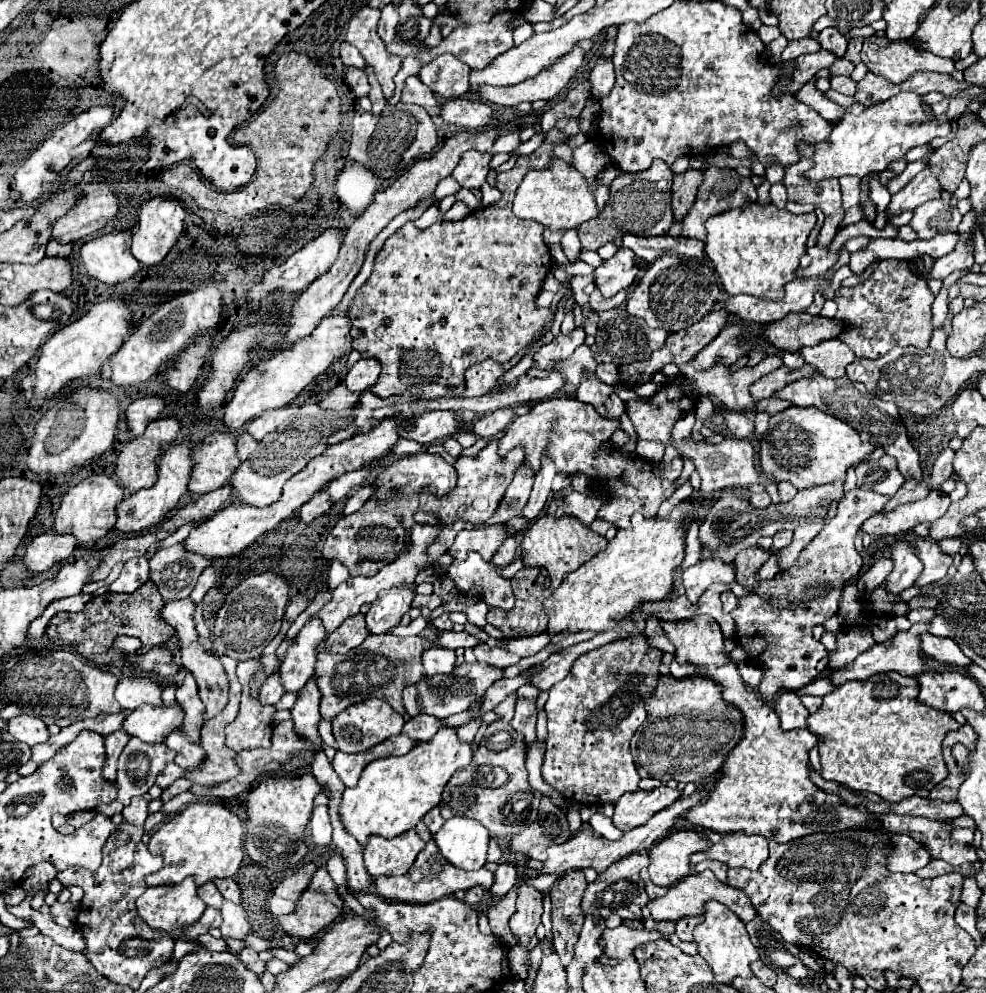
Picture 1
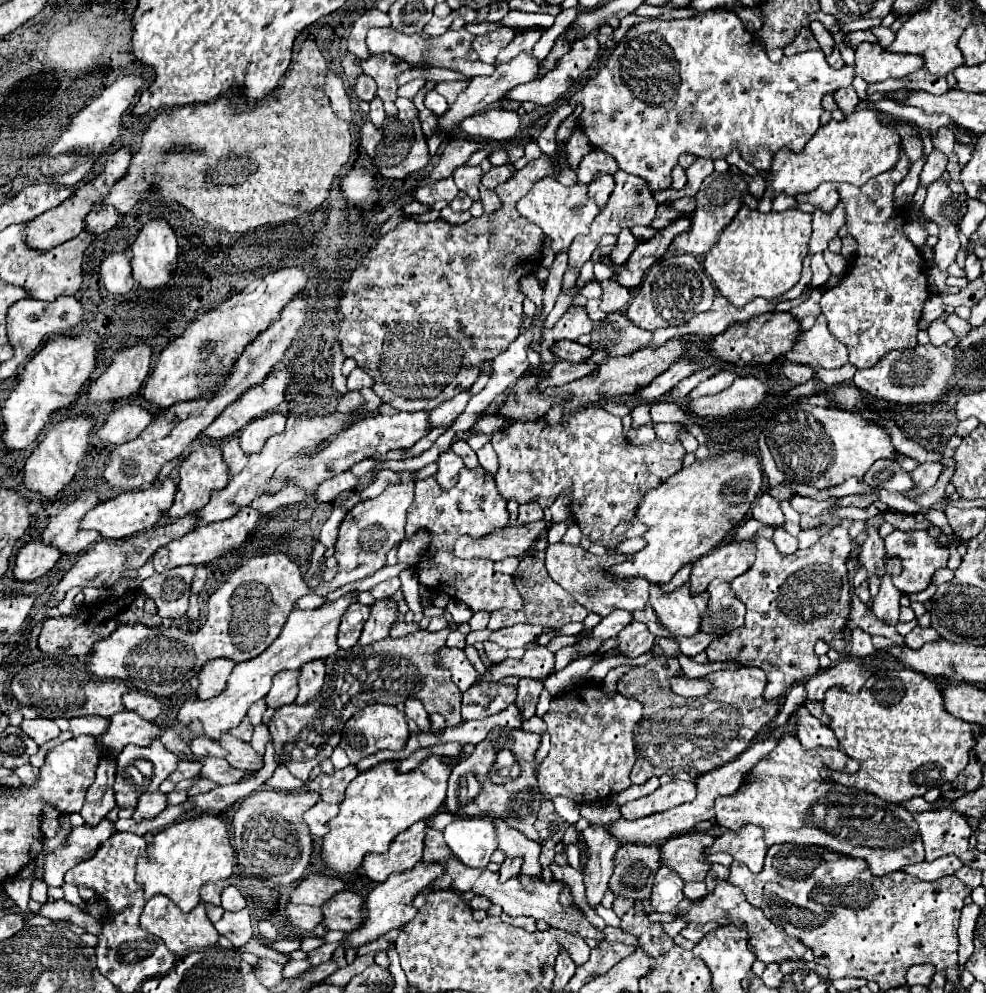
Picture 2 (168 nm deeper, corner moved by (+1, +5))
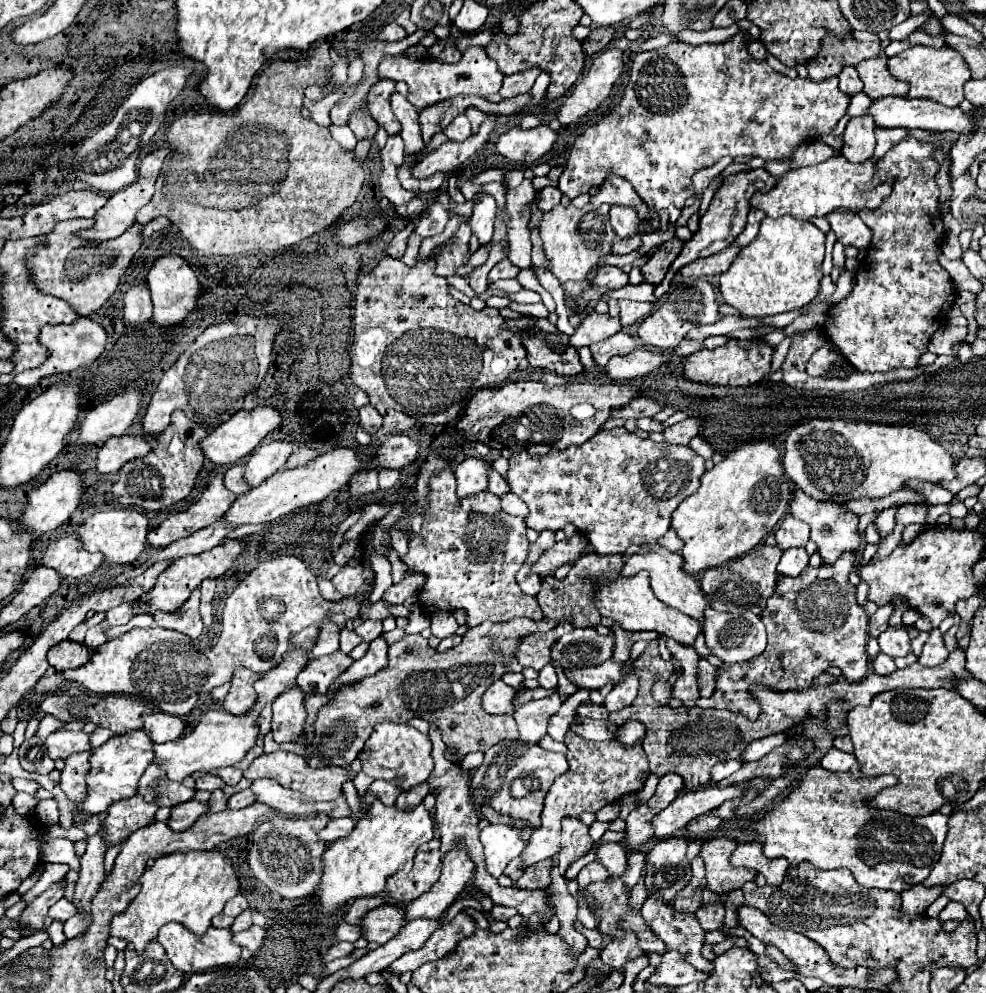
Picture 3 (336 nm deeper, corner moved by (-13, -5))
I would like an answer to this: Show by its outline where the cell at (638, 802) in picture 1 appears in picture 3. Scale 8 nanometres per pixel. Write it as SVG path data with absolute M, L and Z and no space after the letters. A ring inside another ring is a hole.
M714 785L700 789L700 791L690 791L686 795L680 795L662 813L658 813L652 819L654 835L658 839L670 837L674 831L686 827L690 819L710 813L710 811L718 809L724 801L730 801L730 799L736 799L742 795L744 795L744 787L720 789Z

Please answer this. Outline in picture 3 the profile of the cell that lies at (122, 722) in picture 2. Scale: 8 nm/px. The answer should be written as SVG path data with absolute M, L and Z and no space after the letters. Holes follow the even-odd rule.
M128 731L126 735L112 737L104 745L92 751L90 755L90 771L88 771L88 797L82 805L78 805L78 813L74 815L74 825L86 823L92 815L104 813L114 801L128 799L138 793L138 779L146 771L146 767L152 763L152 739L146 731Z

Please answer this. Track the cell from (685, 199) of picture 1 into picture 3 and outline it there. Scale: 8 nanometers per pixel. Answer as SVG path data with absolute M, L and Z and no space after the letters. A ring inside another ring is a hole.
M674 237L672 241L662 243L660 249L658 249L658 251L648 259L648 263L640 269L644 281L650 283L650 285L658 285L658 283L664 279L664 275L668 273L668 267L674 263L674 259L676 259L676 255L680 253L682 245L684 245L684 243L682 243L680 239L676 239L676 237Z

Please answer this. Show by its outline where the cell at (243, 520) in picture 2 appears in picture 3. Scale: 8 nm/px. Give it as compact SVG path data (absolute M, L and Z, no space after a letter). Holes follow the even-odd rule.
M226 541L224 545L216 545L214 549L210 551L204 551L200 555L188 555L188 557L182 557L182 559L176 559L170 563L170 567L158 577L156 585L152 587L152 591L144 593L142 599L136 603L134 607L134 615L138 613L148 613L148 615L154 615L156 611L166 611L166 613L176 613L176 609L180 609L184 605L184 601L188 601L192 589L200 587L200 583L204 579L216 579L216 577L222 577L232 561L242 553L244 549L244 543L242 541Z

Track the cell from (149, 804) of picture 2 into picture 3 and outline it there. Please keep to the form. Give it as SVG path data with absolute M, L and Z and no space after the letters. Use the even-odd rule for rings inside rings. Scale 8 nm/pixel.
M196 799L186 801L178 807L172 807L172 817L168 821L168 827L172 831L186 831L190 827L194 827L194 823L210 813L210 805L208 803L200 803Z

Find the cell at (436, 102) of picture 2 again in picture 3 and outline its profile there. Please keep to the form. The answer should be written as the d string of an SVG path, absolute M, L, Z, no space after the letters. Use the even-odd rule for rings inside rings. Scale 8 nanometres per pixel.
M460 113L460 115L456 115L454 117L454 121L444 129L444 133L452 139L452 141L464 141L464 139L468 139L470 135L472 135L472 131L470 131L470 123L468 123L468 117L464 115L464 113Z

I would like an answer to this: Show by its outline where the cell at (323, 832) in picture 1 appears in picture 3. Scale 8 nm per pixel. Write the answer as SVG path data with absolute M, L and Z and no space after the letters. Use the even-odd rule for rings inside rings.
M342 817L342 819L332 819L326 829L320 831L320 839L324 839L328 845L334 843L334 839L342 839L348 837L354 829L354 821L350 817Z

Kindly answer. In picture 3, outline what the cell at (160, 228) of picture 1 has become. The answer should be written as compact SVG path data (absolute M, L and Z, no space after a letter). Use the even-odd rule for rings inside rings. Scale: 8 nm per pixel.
M166 255L160 257L150 273L148 273L148 287L152 293L152 303L154 303L154 321L162 327L174 327L180 325L196 307L198 295L200 295L200 283L194 275L194 271L190 269L190 265L178 257L178 255Z

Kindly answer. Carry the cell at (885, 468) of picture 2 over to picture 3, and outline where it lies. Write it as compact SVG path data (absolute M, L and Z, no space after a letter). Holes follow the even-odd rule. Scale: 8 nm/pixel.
M912 483L912 487L908 487L912 491L918 491L926 497L926 503L952 503L954 499L954 493L950 493L948 489L944 489L942 485L936 485L936 483Z

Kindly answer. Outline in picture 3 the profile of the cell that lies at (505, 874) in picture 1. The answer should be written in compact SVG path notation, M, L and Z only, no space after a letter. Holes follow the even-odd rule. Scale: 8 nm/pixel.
M550 859L536 863L536 865L530 865L522 873L522 877L516 881L516 885L520 889L546 889L550 885L550 869L552 869Z

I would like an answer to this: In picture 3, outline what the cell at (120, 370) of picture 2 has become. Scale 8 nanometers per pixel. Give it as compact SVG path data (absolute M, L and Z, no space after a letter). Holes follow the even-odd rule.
M130 389L94 407L78 425L78 439L74 441L74 445L102 447L106 439L124 435L138 415L140 401L142 393L138 389Z

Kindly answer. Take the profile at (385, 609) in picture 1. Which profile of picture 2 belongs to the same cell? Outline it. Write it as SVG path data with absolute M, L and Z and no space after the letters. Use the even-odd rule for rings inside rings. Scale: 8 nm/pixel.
M384 597L374 601L374 605L370 605L370 617L364 623L358 645L370 645L378 639L388 637L396 621L398 621L398 605L394 597Z

